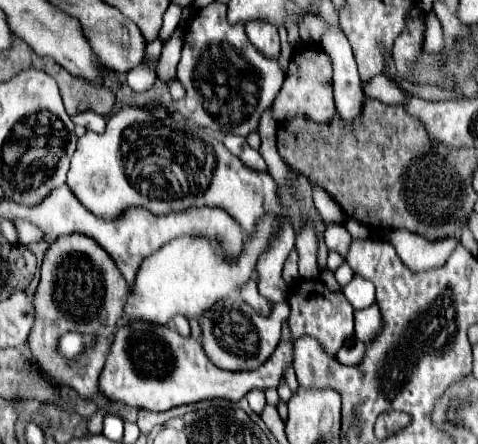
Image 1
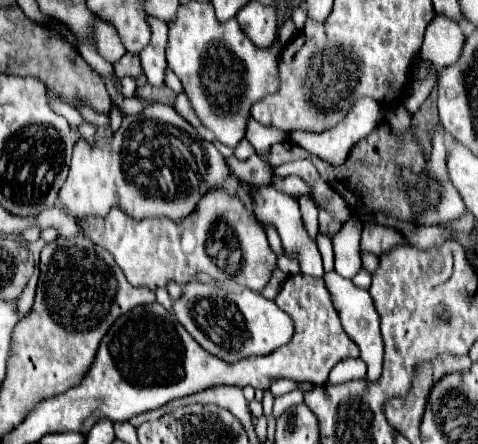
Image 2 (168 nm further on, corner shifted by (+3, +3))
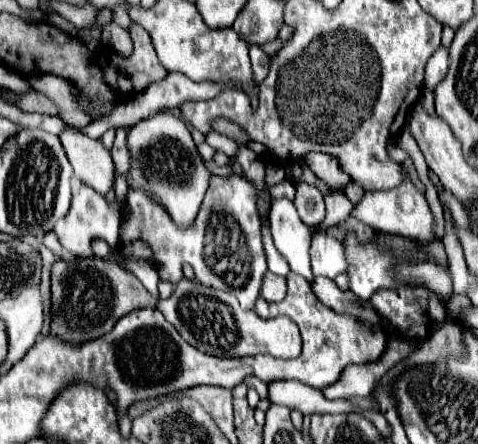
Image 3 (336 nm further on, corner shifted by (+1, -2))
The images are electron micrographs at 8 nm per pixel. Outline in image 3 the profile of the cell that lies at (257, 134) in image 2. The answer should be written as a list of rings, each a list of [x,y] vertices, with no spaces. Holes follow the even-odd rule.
[[[223,118],[215,119],[212,123],[212,127],[219,133],[228,136],[229,138],[237,141],[239,144],[246,144],[249,142],[247,133],[241,127],[231,121]]]

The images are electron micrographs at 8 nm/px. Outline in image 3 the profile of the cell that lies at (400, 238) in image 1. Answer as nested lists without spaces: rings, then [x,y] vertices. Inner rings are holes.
[[[325,231],[313,233],[311,241],[311,271],[313,275],[323,275],[335,279],[347,269],[343,243]]]

